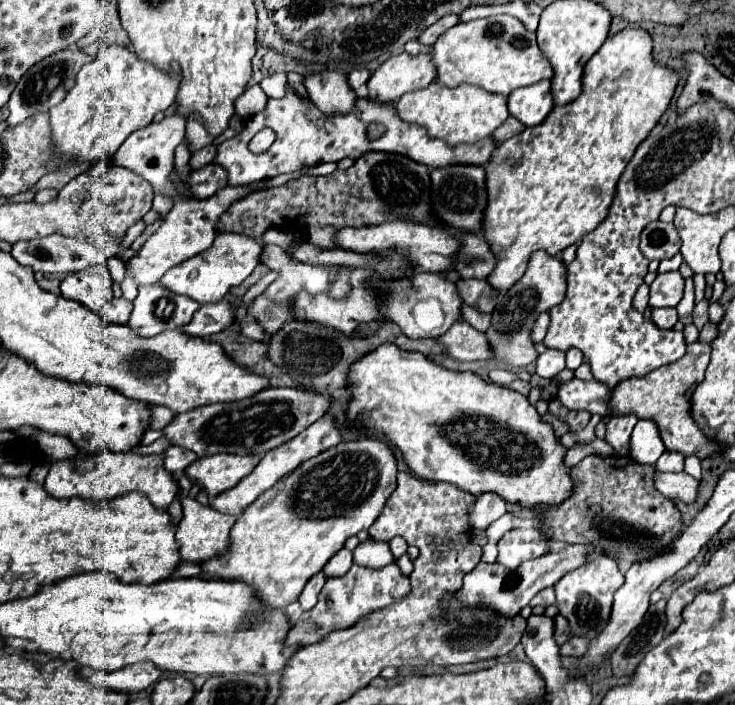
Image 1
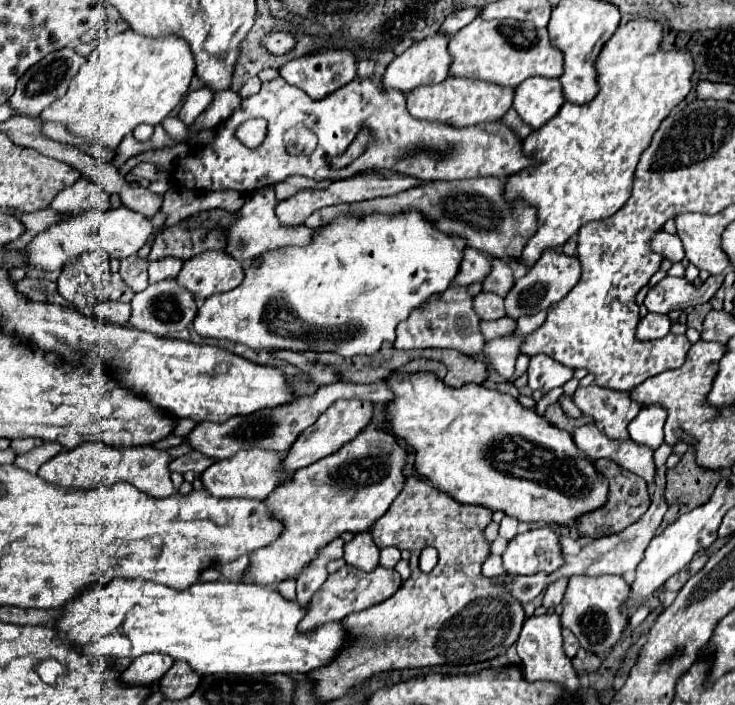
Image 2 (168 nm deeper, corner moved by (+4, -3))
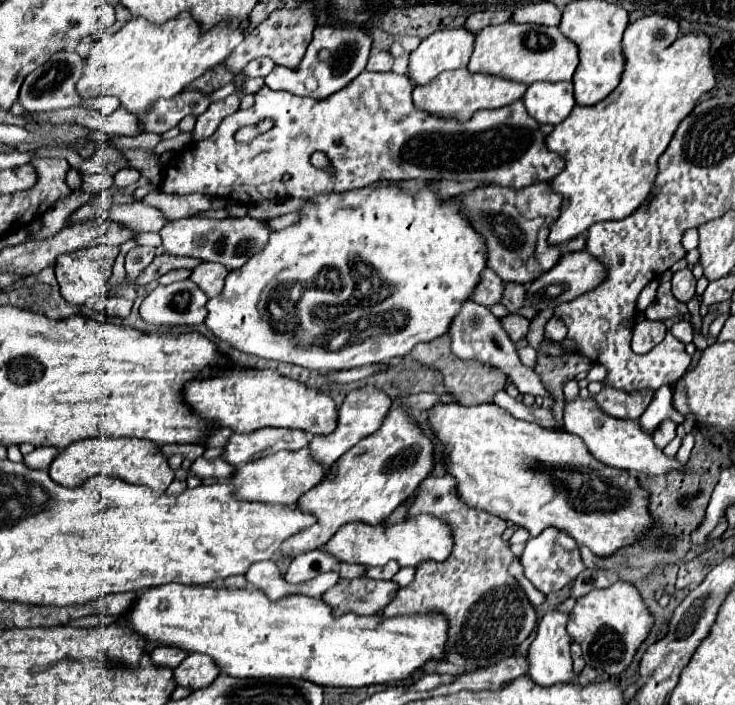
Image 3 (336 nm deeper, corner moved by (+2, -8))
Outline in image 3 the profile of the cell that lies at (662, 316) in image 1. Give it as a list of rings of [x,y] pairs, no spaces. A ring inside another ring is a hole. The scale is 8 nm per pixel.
[[[642,320],[634,326],[634,338],[632,338],[632,350],[636,354],[646,354],[650,352],[660,340],[666,336],[666,326],[664,322],[652,322],[652,320]]]

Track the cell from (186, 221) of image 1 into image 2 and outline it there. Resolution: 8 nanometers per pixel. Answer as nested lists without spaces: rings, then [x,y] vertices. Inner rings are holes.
[[[166,257],[160,261],[150,261],[148,273],[150,273],[150,283],[162,281],[162,279],[174,279],[182,269],[182,261],[176,257]]]

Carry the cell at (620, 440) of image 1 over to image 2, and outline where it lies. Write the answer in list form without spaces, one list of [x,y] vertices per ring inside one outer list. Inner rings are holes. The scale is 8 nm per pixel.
[[[596,383],[590,387],[578,387],[574,393],[576,407],[596,421],[596,427],[608,437],[628,439],[628,423],[638,415],[642,405],[630,399],[630,393],[618,393],[614,389],[602,389]]]

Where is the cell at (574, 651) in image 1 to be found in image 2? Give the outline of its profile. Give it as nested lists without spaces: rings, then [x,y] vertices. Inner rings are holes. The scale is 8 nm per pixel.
[[[584,649],[578,651],[578,655],[572,659],[572,665],[578,673],[590,673],[590,671],[596,671],[600,667],[600,657],[598,655],[592,655]]]

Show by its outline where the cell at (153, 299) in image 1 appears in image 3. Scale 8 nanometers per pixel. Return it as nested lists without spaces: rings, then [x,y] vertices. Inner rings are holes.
[[[190,280],[158,286],[142,306],[140,318],[154,326],[194,326],[206,318],[206,294]]]

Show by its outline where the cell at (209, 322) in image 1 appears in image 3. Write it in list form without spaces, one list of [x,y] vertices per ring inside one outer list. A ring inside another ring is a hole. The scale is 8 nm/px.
[[[364,186],[358,190],[350,190],[344,194],[318,194],[312,198],[312,202],[306,202],[300,212],[300,222],[296,226],[284,228],[280,232],[274,232],[268,240],[266,248],[256,254],[256,258],[248,260],[240,270],[232,270],[226,278],[226,286],[222,294],[208,300],[208,316],[204,320],[206,328],[220,338],[222,342],[230,344],[232,348],[254,354],[268,360],[280,360],[288,364],[298,364],[308,370],[346,370],[356,368],[364,364],[378,364],[388,362],[394,356],[406,356],[418,342],[430,342],[442,334],[448,332],[448,326],[452,318],[458,314],[460,304],[470,298],[472,286],[476,286],[476,280],[480,276],[480,270],[486,266],[486,246],[484,240],[468,226],[468,220],[464,220],[458,212],[456,202],[446,202],[444,198],[436,196],[432,190],[422,190],[418,194],[408,194],[404,190],[398,190],[396,186]],[[304,336],[300,342],[298,338]]]

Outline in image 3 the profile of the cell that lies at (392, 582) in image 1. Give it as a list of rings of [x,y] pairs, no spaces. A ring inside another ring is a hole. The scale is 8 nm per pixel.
[[[368,576],[356,580],[340,578],[336,586],[322,594],[322,600],[332,608],[334,616],[342,616],[348,612],[370,616],[378,614],[378,610],[390,604],[398,588],[400,586],[392,580],[372,580]]]

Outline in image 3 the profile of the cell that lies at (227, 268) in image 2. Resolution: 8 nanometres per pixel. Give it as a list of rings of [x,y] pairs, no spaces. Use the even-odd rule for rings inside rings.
[[[204,262],[200,266],[196,266],[192,270],[190,280],[208,296],[214,298],[222,292],[224,288],[224,280],[228,276],[228,268],[220,266],[220,264],[212,264],[212,262]]]

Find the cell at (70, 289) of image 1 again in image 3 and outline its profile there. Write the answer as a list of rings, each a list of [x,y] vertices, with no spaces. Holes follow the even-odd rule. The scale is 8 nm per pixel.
[[[94,246],[88,250],[76,250],[72,254],[62,254],[56,260],[56,278],[60,284],[60,294],[68,304],[82,306],[92,296],[102,296],[102,288],[112,276],[112,266],[118,256],[118,246]]]

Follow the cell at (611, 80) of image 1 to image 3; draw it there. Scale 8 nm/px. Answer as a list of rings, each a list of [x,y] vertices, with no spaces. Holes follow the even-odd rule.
[[[644,16],[636,20],[634,24],[630,24],[622,40],[622,54],[626,64],[624,64],[620,84],[602,102],[594,106],[588,106],[588,108],[574,106],[570,116],[546,136],[544,140],[546,148],[556,152],[566,164],[564,170],[548,182],[550,188],[556,190],[564,198],[560,208],[560,218],[550,228],[548,244],[552,246],[566,244],[572,238],[586,232],[596,222],[622,220],[630,216],[648,196],[656,176],[658,156],[666,150],[680,120],[690,114],[696,100],[702,94],[706,94],[716,82],[712,58],[708,54],[708,48],[710,48],[708,36],[704,34],[678,36],[678,32],[679,25],[676,24],[676,20],[666,16]]]

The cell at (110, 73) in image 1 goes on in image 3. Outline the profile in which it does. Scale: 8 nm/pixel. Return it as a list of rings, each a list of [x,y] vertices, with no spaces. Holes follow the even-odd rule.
[[[180,14],[162,26],[150,24],[144,18],[132,18],[116,34],[102,36],[92,46],[76,90],[84,100],[92,100],[102,94],[116,96],[124,110],[134,116],[142,116],[156,100],[174,98],[208,68],[224,64],[242,40],[242,28],[230,30],[226,22],[214,26],[206,36],[200,36],[200,28],[190,14]]]

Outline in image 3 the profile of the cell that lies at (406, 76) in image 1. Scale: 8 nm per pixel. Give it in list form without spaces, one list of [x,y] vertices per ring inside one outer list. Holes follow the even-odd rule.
[[[464,28],[440,30],[420,42],[408,58],[412,84],[430,84],[440,72],[464,68],[472,54],[474,34]]]

